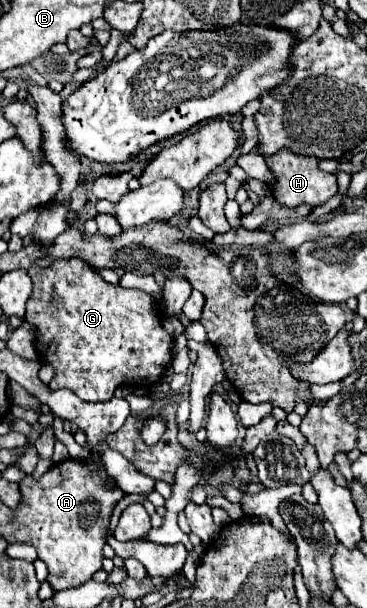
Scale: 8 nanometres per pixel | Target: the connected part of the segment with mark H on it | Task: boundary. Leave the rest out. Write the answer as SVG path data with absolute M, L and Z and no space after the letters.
M280 150L278 154L266 158L266 164L278 176L278 180L274 184L270 184L270 190L272 190L274 198L284 206L290 206L290 208L294 208L298 204L320 206L320 204L324 204L326 200L330 200L338 192L336 176L318 170L318 158L296 156L296 154L290 154L288 150Z

